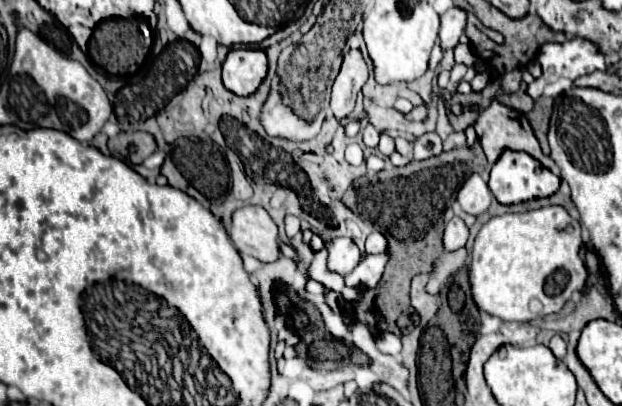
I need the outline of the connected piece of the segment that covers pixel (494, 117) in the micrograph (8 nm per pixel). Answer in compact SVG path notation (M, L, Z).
M496 100L490 104L488 110L480 112L478 120L474 122L474 128L476 128L476 132L478 132L478 138L480 138L480 144L482 144L484 152L486 152L488 162L494 164L504 150L518 150L518 152L526 152L526 154L534 156L540 164L544 164L548 170L552 170L554 174L558 174L560 170L558 170L558 166L554 164L554 160L552 160L550 156L544 156L544 154L540 152L540 144L538 144L536 136L532 134L530 128L524 128L524 124L528 124L528 120L524 118L524 114L520 114L520 112L516 112L516 110L512 110L512 108L506 108L506 106L502 106L502 104L498 104Z

